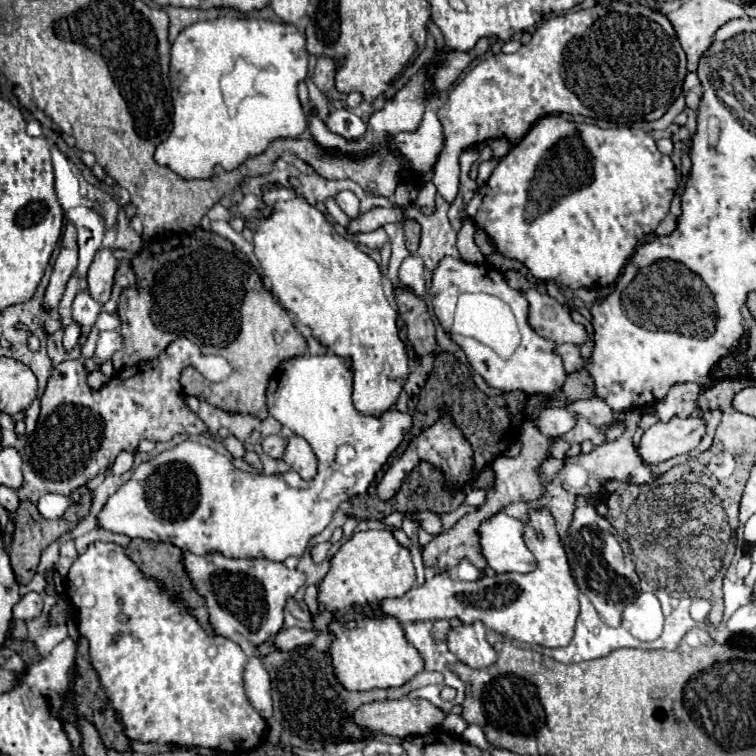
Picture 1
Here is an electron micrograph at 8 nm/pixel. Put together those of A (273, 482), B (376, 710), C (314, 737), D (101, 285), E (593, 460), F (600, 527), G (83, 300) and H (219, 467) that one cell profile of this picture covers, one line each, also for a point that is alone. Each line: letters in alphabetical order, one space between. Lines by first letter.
A H
B
C
D
E
F
G

